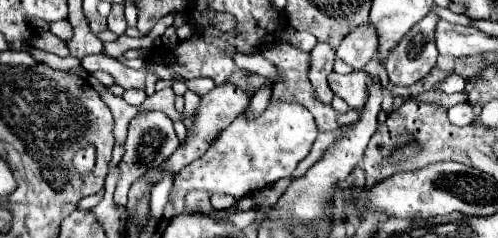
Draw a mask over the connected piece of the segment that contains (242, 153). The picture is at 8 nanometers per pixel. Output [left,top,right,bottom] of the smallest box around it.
[171,102,319,212]

